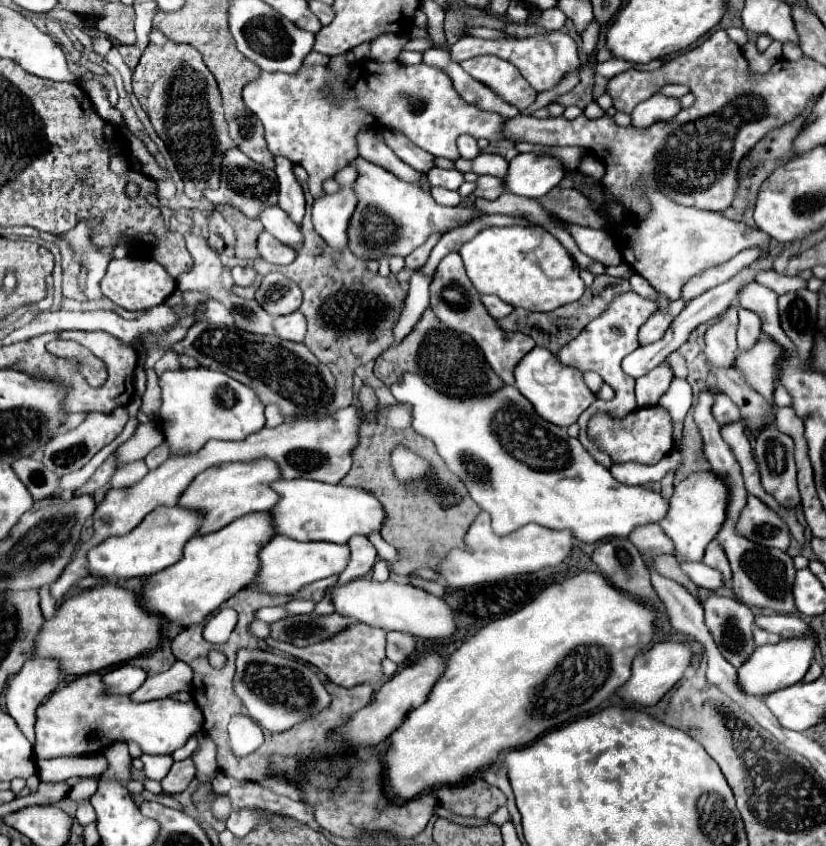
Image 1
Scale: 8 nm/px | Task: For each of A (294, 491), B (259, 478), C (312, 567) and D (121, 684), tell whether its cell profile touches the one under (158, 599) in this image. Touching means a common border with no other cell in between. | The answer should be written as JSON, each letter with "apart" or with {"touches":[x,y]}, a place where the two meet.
{"A":{"touches":[273,523]},"B":{"touches":[234,520]},"C":{"touches":[259,558]},"D":"apart"}

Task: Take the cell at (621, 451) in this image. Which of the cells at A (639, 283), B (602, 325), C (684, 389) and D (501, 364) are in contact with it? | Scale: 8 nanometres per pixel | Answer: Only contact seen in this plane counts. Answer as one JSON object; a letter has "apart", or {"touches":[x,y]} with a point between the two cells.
{"A":"apart","B":{"touches":[592,440]},"C":{"touches":[671,421]},"D":"apart"}

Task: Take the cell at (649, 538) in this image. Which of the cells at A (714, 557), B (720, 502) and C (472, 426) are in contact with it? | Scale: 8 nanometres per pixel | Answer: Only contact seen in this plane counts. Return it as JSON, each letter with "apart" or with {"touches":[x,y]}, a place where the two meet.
{"A":"apart","B":{"touches":[669,537]},"C":{"touches":[642,527]}}

